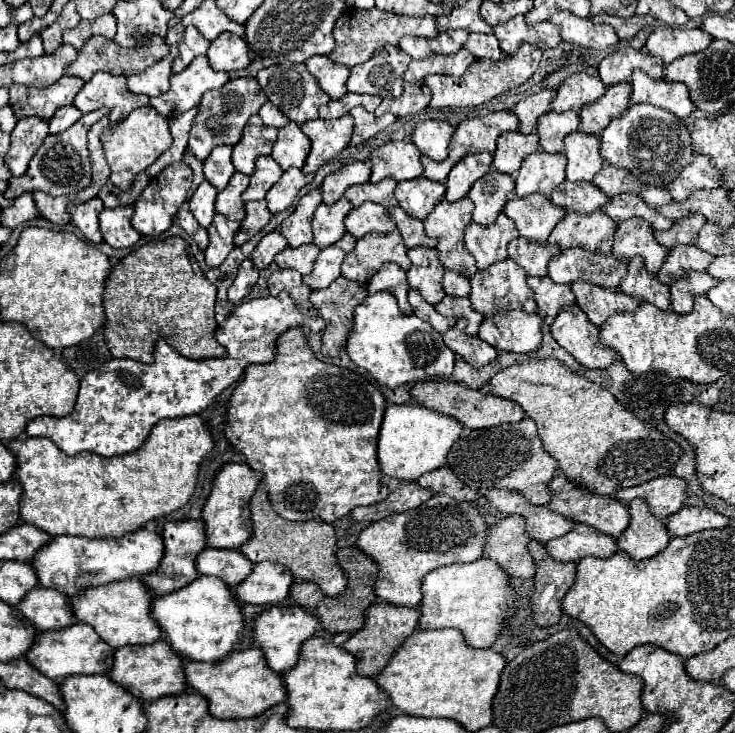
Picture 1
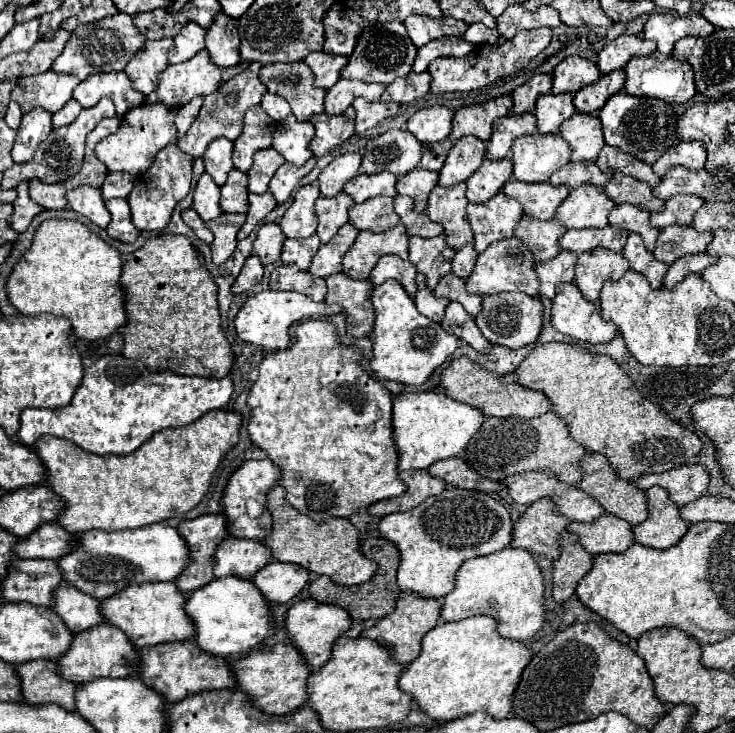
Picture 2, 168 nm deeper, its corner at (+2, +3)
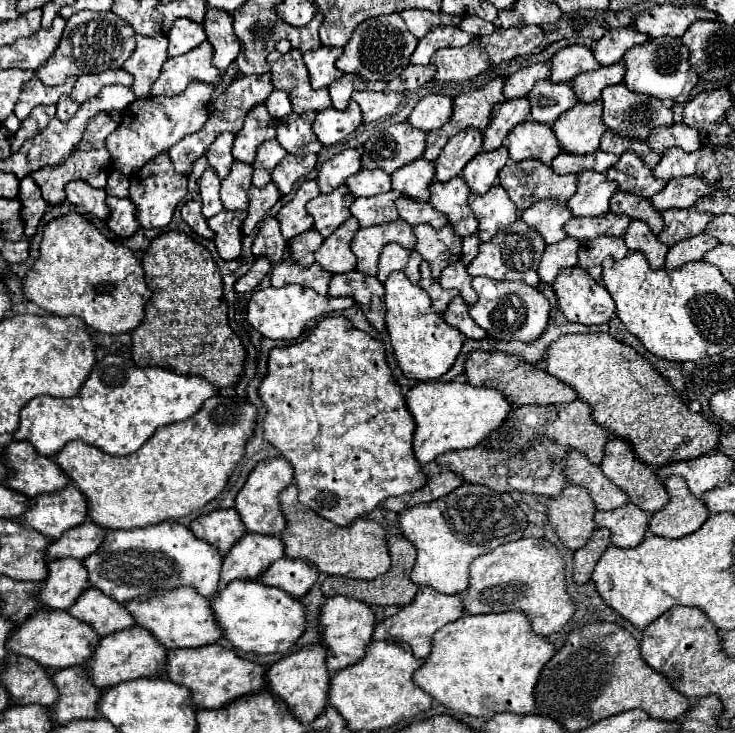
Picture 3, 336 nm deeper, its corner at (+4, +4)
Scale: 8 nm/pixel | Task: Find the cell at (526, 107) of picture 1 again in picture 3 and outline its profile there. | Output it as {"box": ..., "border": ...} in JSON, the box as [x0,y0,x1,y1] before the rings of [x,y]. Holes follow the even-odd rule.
{"box":[503,63,549,99],"border":[[[535,63],[535,65],[523,67],[515,73],[511,73],[505,79],[505,87],[503,87],[505,99],[525,97],[539,79],[549,79],[549,65],[547,63]]]}

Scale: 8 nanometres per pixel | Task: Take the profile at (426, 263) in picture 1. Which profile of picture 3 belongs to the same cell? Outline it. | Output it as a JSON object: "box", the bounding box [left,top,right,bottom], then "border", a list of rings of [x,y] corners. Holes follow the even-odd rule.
{"box":[413,223,463,279],"border":[[[423,223],[423,225],[417,225],[413,231],[417,235],[415,251],[431,265],[433,277],[439,279],[445,267],[449,267],[451,263],[457,263],[461,255],[463,239],[455,235],[449,223],[441,229],[431,229],[431,225]]]}

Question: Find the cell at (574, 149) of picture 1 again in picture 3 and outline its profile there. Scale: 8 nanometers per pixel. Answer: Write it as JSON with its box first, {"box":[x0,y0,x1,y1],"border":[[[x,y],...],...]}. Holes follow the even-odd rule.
{"box":[551,99,605,155],"border":[[[601,99],[595,103],[577,103],[571,111],[565,111],[551,125],[561,149],[567,153],[583,155],[599,149],[599,139],[605,133],[605,123],[601,119]]]}

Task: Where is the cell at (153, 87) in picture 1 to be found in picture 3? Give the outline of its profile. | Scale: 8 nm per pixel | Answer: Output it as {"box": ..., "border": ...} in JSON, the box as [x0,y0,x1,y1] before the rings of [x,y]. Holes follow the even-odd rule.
{"box":[123,35,167,97],"border":[[[137,35],[137,47],[133,55],[123,63],[123,69],[133,75],[133,93],[135,97],[149,97],[151,85],[159,79],[161,65],[167,61],[167,37]]]}

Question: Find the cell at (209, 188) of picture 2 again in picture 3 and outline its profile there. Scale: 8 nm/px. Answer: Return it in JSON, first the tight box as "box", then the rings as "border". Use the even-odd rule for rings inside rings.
{"box":[201,167,223,219],"border":[[[211,167],[205,169],[203,177],[201,177],[201,201],[203,201],[203,215],[209,219],[213,215],[217,215],[219,211],[223,211],[221,199],[219,199],[219,177],[215,175],[215,171]]]}

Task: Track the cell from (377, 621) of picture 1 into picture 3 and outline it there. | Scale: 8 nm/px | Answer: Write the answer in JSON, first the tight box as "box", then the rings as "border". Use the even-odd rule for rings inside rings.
{"box":[373,587,465,659],"border":[[[423,587],[417,597],[413,599],[413,603],[405,605],[397,615],[381,621],[375,627],[373,639],[383,639],[383,641],[403,641],[409,643],[413,649],[413,655],[419,659],[427,659],[431,653],[431,643],[433,643],[433,635],[435,631],[439,631],[443,625],[457,621],[461,615],[465,615],[465,607],[463,607],[463,595],[455,593],[455,595],[445,595],[439,593],[431,587]]]}

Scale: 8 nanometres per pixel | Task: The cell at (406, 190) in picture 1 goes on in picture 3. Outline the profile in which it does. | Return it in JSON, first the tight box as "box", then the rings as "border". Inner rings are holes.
{"box":[391,159,435,201],"border":[[[415,159],[407,167],[401,167],[391,175],[393,189],[417,201],[429,201],[429,185],[435,179],[435,163],[427,159]]]}

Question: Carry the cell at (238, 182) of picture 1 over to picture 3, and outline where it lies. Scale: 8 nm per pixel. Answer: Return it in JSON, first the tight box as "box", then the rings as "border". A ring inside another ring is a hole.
{"box":[221,161,253,209],"border":[[[235,161],[231,167],[231,173],[221,181],[221,201],[225,209],[247,209],[249,199],[247,191],[251,187],[251,173],[253,167],[247,163]]]}

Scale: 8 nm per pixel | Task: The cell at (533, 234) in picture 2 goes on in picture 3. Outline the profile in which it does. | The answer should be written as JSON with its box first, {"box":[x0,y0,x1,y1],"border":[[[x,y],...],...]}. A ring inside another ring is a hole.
{"box":[521,199,571,245],"border":[[[545,199],[545,201],[539,201],[535,205],[531,205],[529,209],[523,211],[521,219],[533,227],[535,231],[539,231],[545,239],[547,245],[551,243],[557,243],[561,239],[565,239],[565,231],[563,231],[563,225],[571,219],[571,211],[567,205],[559,203],[557,199]]]}

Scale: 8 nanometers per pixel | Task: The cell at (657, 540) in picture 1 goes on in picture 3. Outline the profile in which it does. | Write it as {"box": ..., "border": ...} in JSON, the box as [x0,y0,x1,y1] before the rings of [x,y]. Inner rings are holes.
{"box":[649,477,709,539],"border":[[[667,477],[663,483],[671,495],[671,501],[661,511],[651,515],[649,531],[669,539],[679,539],[697,531],[709,517],[707,505],[689,493],[689,487],[683,483],[683,479]]]}

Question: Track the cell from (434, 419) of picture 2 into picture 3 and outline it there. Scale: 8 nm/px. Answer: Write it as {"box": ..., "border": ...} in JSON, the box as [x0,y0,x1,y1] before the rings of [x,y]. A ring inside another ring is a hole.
{"box":[405,381,515,465],"border":[[[459,381],[419,383],[409,389],[405,399],[415,419],[415,437],[413,437],[415,457],[423,465],[435,461],[435,457],[441,453],[475,447],[491,431],[495,431],[495,427],[499,427],[511,411],[515,411],[515,405],[509,403],[499,389],[475,387]]]}

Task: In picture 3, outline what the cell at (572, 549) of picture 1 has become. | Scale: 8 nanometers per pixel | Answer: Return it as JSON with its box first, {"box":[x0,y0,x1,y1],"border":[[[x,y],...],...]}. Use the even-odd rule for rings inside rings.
{"box":[597,503,649,547],"border":[[[627,503],[615,511],[597,511],[597,527],[611,531],[611,543],[617,547],[635,547],[643,541],[649,525],[649,515],[635,503]]]}

